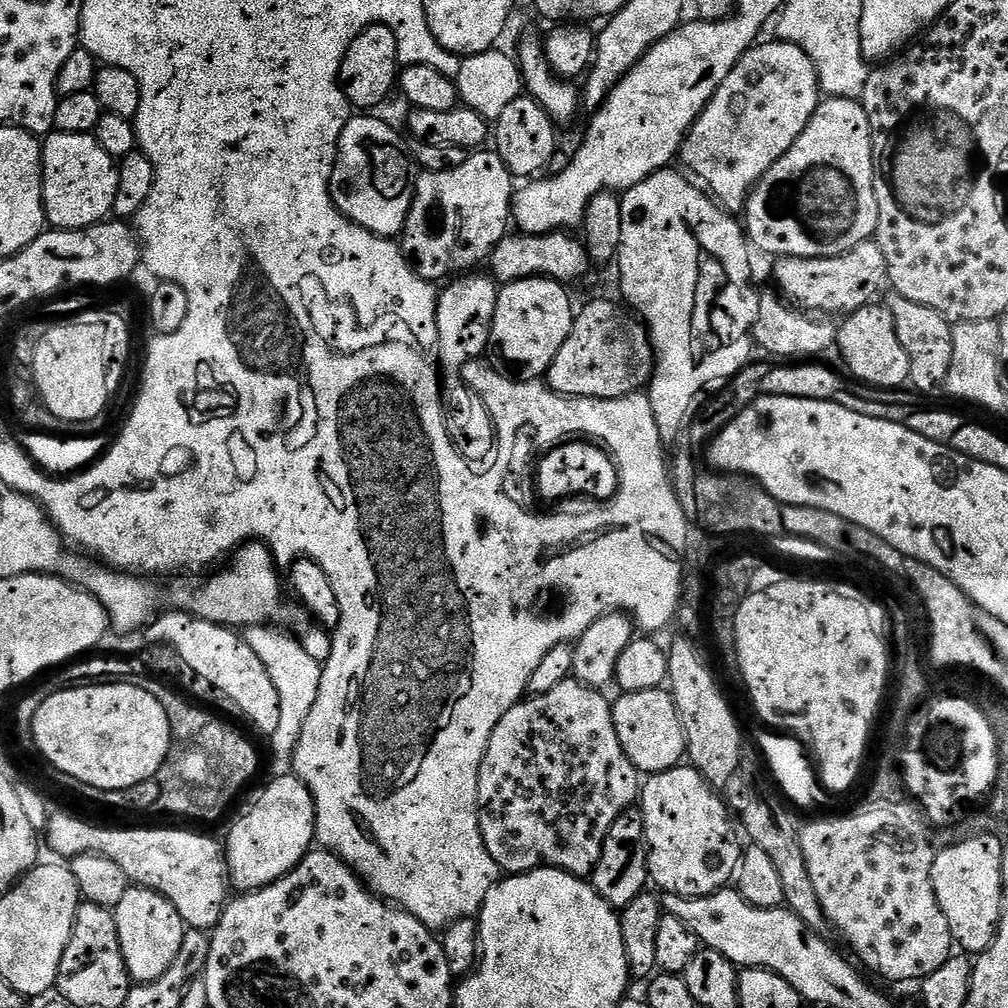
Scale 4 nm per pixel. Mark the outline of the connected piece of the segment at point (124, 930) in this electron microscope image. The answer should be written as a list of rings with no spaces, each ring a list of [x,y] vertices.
[[[129,886],[126,894],[122,894],[122,902],[118,902],[114,915],[118,926],[118,942],[122,946],[122,958],[126,962],[129,977],[136,984],[149,984],[162,978],[162,974],[170,970],[174,958],[178,958],[186,931],[184,919],[175,906],[160,892]]]

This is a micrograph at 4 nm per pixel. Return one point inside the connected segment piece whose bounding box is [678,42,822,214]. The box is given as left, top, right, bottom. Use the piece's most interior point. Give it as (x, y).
(763, 105)

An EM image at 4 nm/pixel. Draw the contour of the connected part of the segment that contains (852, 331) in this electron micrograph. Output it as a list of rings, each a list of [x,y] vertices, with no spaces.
[[[873,302],[847,313],[843,320],[844,325],[839,325],[834,344],[837,349],[840,347],[840,356],[844,359],[845,366],[862,383],[873,384],[876,388],[900,388],[911,381],[910,358],[906,354],[906,349],[902,347],[902,342],[898,342],[898,330],[894,328],[894,314],[890,314],[887,306],[880,302]]]

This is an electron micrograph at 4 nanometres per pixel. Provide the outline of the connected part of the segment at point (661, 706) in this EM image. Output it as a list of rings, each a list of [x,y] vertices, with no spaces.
[[[658,687],[641,692],[625,692],[617,697],[612,704],[612,717],[618,730],[618,742],[622,742],[622,750],[626,750],[630,762],[634,762],[642,774],[665,772],[677,767],[685,759],[686,745],[684,727],[671,691]]]

